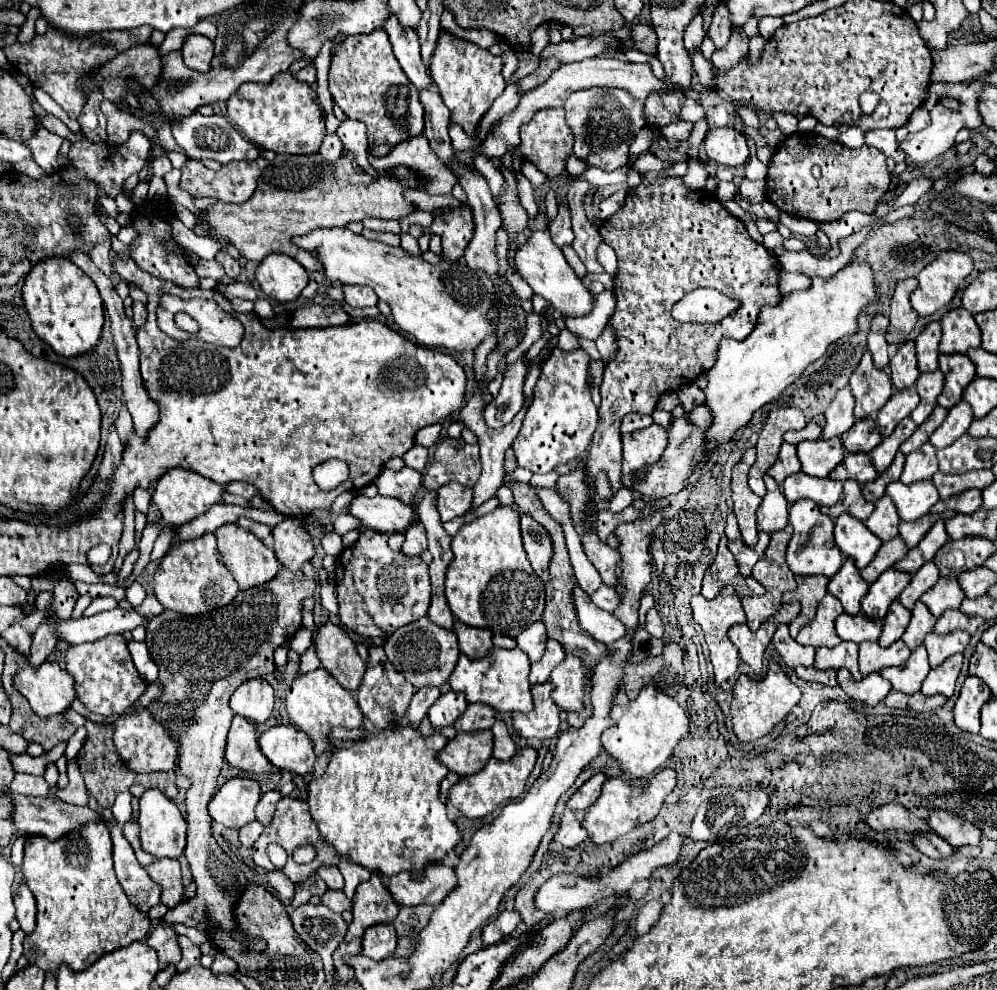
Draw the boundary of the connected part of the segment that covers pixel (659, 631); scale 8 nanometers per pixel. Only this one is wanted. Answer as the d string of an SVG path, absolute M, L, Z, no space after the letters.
M651 608L651 610L647 612L645 630L647 630L651 636L655 636L655 638L661 638L661 636L663 636L663 622L661 622L661 618L659 618L659 614L657 614L655 608Z

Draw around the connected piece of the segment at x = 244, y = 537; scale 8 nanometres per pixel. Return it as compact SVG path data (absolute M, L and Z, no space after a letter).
M225 524L225 526L215 530L215 538L217 538L217 544L219 544L221 562L229 568L229 572L233 574L233 578L237 580L241 590L267 584L267 580L271 582L277 576L279 560L275 558L273 550L267 548L255 534L243 530L243 528L235 526L235 524Z

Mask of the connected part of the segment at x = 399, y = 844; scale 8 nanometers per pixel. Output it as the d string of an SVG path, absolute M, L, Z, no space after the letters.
M405 726L395 732L371 734L349 750L333 752L327 770L317 780L309 782L307 804L321 838L335 848L339 856L347 856L351 862L361 864L373 874L409 872L411 878L419 878L427 864L443 862L447 852L455 850L461 842L457 826L449 820L447 808L439 800L439 782L449 772L447 766L437 760L445 744L447 738L443 734L421 736L415 728Z

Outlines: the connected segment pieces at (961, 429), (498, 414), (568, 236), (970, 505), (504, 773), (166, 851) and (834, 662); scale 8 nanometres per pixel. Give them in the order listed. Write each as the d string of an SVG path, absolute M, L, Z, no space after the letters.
M961 400L959 404L955 404L955 406L949 410L945 422L931 434L929 442L931 442L937 450L947 448L947 446L951 446L959 436L963 436L963 434L967 432L967 428L971 426L971 422L973 422L971 408L967 406L967 402Z
M519 358L515 364L509 366L509 372L503 380L503 386L499 394L493 398L493 402L485 408L485 420L491 428L501 428L513 420L513 416L523 406L523 380L525 380L527 368L523 364L523 358Z
M559 204L559 214L557 218L549 224L551 238L557 246L565 246L573 242L573 230L571 230L571 218L569 218L569 208L567 204Z
M967 490L959 496L955 496L953 500L939 500L931 512L933 514L941 514L947 508L953 508L957 514L973 514L977 508L981 506L981 492L979 490Z
M521 748L511 760L503 762L497 758L491 758L485 768L477 774L461 778L451 790L449 790L449 800L455 808L459 808L467 818L485 818L487 814L493 814L501 804L517 800L527 784L527 778L535 766L537 752L533 748Z
M145 790L139 798L141 846L157 858L179 858L185 848L187 822L177 804L161 790Z
M841 642L835 648L819 648L813 666L817 670L847 668L855 680L861 678L861 672L857 668L857 646L851 642Z

